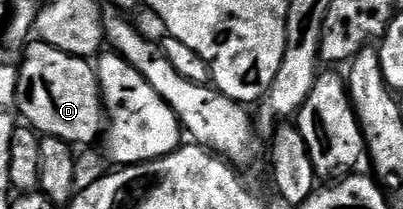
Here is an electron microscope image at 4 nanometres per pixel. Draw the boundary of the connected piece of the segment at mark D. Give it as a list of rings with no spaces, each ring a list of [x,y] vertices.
[[[34,39],[25,46],[18,75],[18,111],[21,120],[39,134],[69,141],[71,146],[90,145],[104,133],[104,106],[102,89],[98,85],[95,66],[87,58],[74,57],[70,53],[52,47],[47,41]]]

